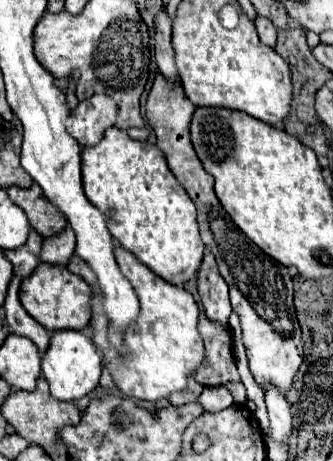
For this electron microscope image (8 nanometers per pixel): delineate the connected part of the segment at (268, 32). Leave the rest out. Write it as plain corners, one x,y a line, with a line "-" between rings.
257,16
255,18
255,26
257,26
257,34
259,34
259,38
261,38
261,42
263,44
267,44
267,46
275,46
275,38
277,38
277,30
275,30
275,26
271,24
271,20
267,20
267,18
263,18
263,16

